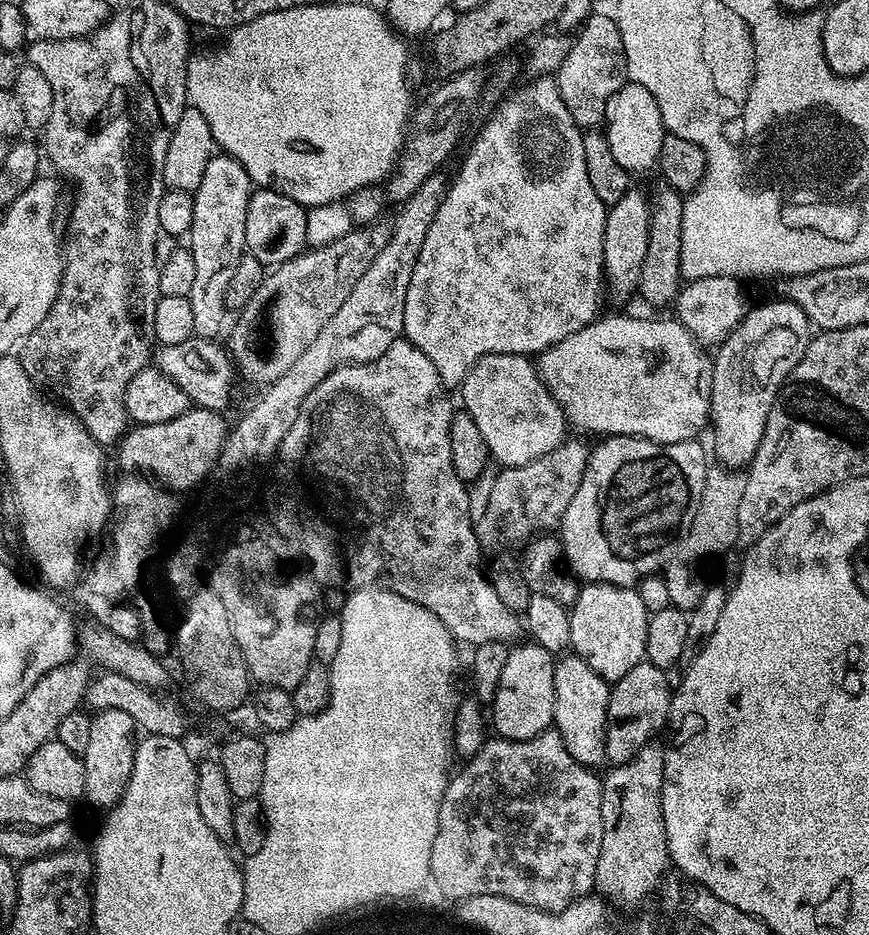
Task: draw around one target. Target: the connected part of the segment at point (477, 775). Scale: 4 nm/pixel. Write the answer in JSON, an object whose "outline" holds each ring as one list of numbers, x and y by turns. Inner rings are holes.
{"outline":[[549,730,538,734,529,740,505,740,503,738,485,739,484,745,473,756,467,757,464,769,453,775,448,782,448,789,440,803,440,813,443,815,440,826,439,840,431,853,431,869,444,892,451,893,456,902,466,898,474,898,478,894,494,894,502,898,510,898,514,902,522,902,531,908,543,912,561,912,575,900,582,900,596,886,596,871,598,870,598,850,602,850,602,790,604,785,601,777,584,764,574,762,570,758,570,750,566,750,566,742,562,742,560,733]]}

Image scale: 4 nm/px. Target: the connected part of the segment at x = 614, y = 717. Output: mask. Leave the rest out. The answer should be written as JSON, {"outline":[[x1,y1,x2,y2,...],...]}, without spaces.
{"outline":[[647,658,641,660,638,666,634,666,634,670,630,670,627,674,622,674,622,678,618,678,609,687,608,690,608,709,606,710,606,754,605,761,609,765,625,764,630,762,630,758,634,758,634,754,638,754,638,750,642,750,642,746,653,743,657,739,656,736,661,731,665,731,668,723,668,711,672,705,672,692,670,684,668,688,669,673,663,668,654,666]]}

